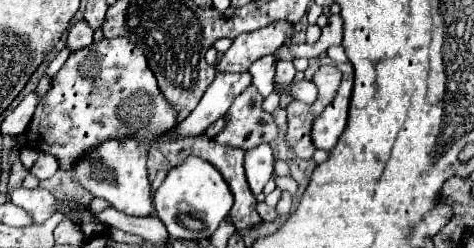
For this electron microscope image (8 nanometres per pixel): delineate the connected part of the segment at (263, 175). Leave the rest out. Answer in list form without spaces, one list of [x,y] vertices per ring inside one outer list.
[[[259,144],[245,152],[245,174],[253,194],[259,194],[273,176],[273,150],[269,144]]]

